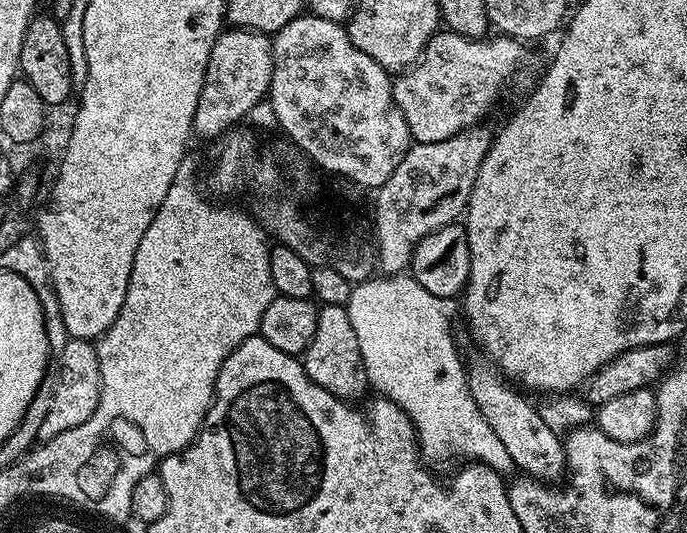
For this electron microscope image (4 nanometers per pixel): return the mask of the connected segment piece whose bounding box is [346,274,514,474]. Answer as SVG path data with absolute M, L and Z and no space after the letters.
M384 274L379 278L359 281L346 299L369 385L408 415L416 427L425 461L461 456L461 461L485 464L501 474L513 471L505 444L494 434L490 422L482 418L482 410L470 394L466 364L456 353L445 301L430 294L410 274Z

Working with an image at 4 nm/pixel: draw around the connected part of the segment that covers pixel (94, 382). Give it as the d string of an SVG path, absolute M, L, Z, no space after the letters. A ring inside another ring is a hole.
M69 337L67 344L57 351L58 360L54 362L54 378L51 377L51 398L47 412L39 424L37 439L53 440L60 433L74 429L93 416L100 401L100 360L95 345L84 339Z

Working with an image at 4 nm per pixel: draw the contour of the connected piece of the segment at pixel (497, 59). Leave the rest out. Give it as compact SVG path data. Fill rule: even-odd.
M438 30L424 48L422 59L411 68L399 73L393 79L392 93L402 118L410 130L413 141L418 144L442 142L467 128L475 128L480 120L496 104L500 91L508 84L508 79L520 68L524 60L525 45L519 40L503 34L492 34L487 38L471 40L457 32Z

